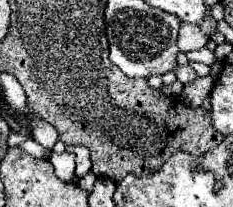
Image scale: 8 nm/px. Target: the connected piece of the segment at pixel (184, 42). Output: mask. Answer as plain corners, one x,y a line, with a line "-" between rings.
181,23
181,31
179,31
179,39
177,39
177,47
179,51
187,53
193,49
201,49
207,45
207,35
197,27
197,25
189,25
189,23

